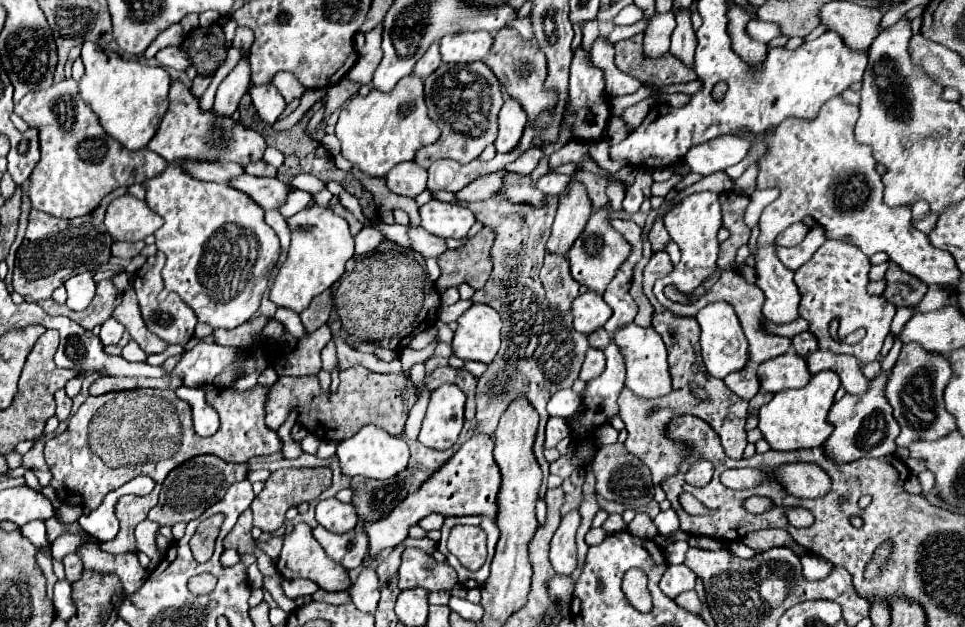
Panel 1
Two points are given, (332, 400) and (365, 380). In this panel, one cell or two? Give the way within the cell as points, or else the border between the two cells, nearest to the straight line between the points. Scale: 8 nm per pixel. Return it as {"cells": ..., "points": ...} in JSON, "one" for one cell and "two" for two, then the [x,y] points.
{"cells":"one","points":[[347,389]]}

